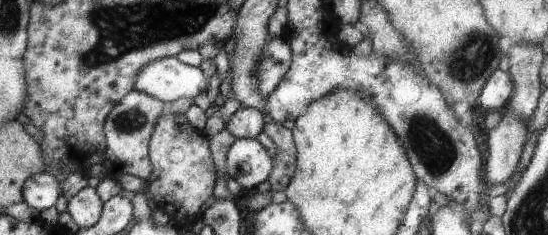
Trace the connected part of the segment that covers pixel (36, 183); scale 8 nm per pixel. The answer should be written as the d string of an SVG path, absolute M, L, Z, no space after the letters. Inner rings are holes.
M48 172L36 173L22 185L22 201L39 212L52 207L60 193L60 183Z

